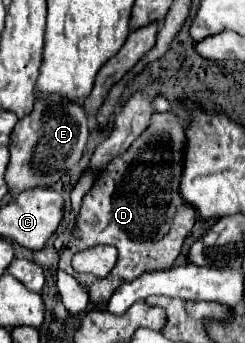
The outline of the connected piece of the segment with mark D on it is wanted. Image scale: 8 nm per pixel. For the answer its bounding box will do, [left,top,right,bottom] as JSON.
[60,112,196,306]

